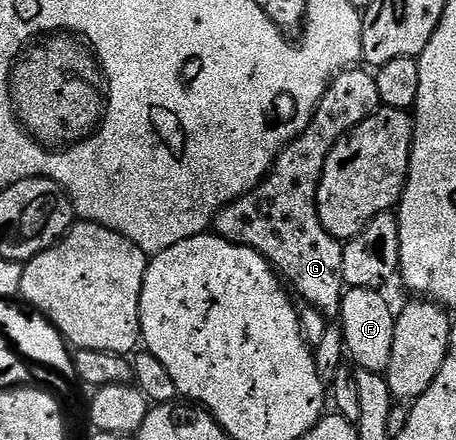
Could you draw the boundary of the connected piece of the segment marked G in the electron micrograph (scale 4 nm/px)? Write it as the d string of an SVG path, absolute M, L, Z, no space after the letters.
M364 67L345 69L329 83L326 95L322 95L316 113L310 119L306 131L302 131L302 135L294 138L281 151L268 176L261 181L258 187L254 187L249 193L242 195L234 203L230 203L225 209L220 210L214 218L214 232L217 237L226 239L235 245L245 245L261 253L277 274L287 282L291 292L297 298L301 297L304 305L314 306L319 313L329 319L339 318L340 304L346 292L342 275L344 245L335 241L326 231L326 227L322 227L322 219L318 215L316 206L318 187L330 151L334 151L334 147L343 137L354 132L379 108L381 108L381 103L375 76Z

